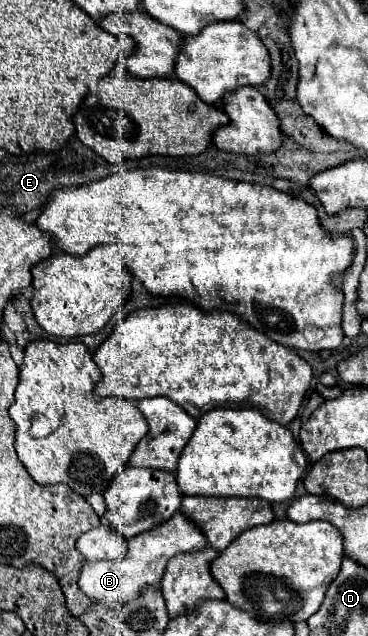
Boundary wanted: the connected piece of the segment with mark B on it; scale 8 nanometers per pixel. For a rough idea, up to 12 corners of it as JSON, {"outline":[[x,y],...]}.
{"outline":[[182,513],[128,539],[114,561],[84,563],[78,587],[116,611],[160,585],[170,557],[202,551]]}

